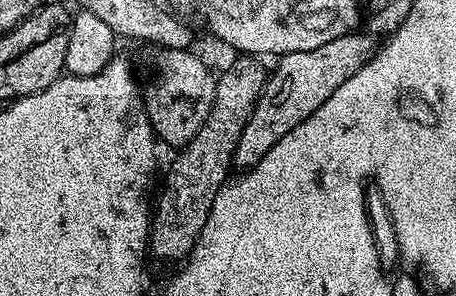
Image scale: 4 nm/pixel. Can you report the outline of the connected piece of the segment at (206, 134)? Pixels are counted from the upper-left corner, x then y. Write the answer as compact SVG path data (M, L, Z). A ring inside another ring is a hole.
M238 57L223 75L217 76L214 104L208 113L208 121L204 121L200 133L192 137L190 144L175 154L178 156L162 183L162 192L159 195L157 192L148 240L151 256L182 261L196 245L198 235L210 216L210 206L231 174L229 171L232 171L240 133L244 133L248 117L262 95L262 88L266 86L267 68L262 68L257 62L261 63L254 57Z

